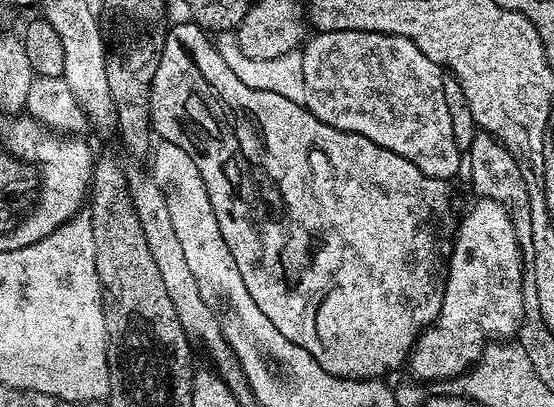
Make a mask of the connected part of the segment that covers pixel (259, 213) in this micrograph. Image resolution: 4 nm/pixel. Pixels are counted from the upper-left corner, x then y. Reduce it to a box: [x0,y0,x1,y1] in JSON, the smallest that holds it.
[150,21,451,379]

